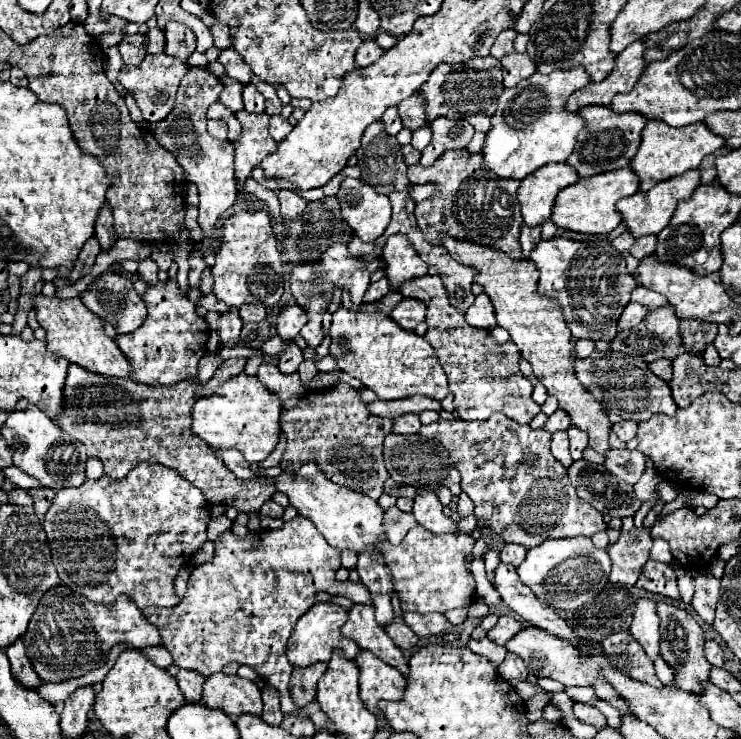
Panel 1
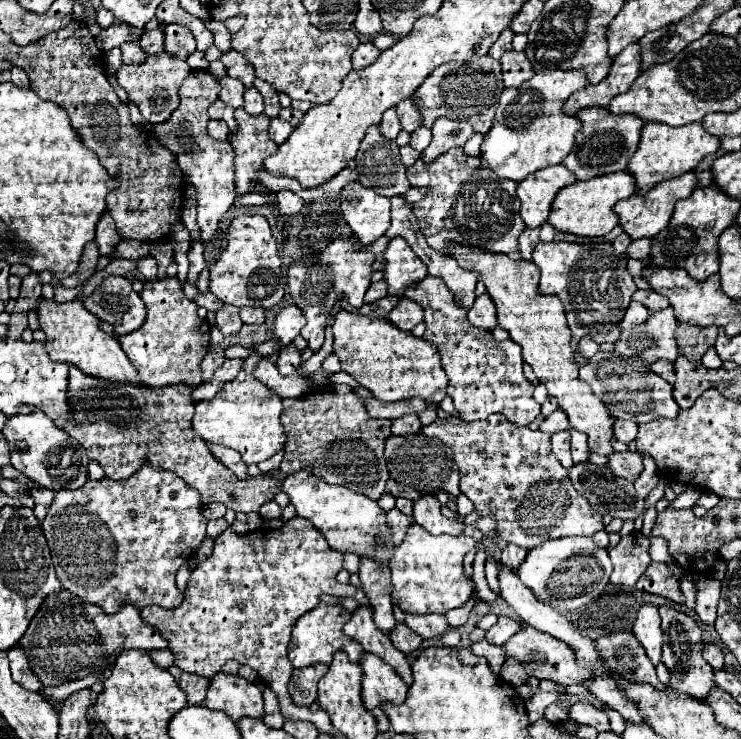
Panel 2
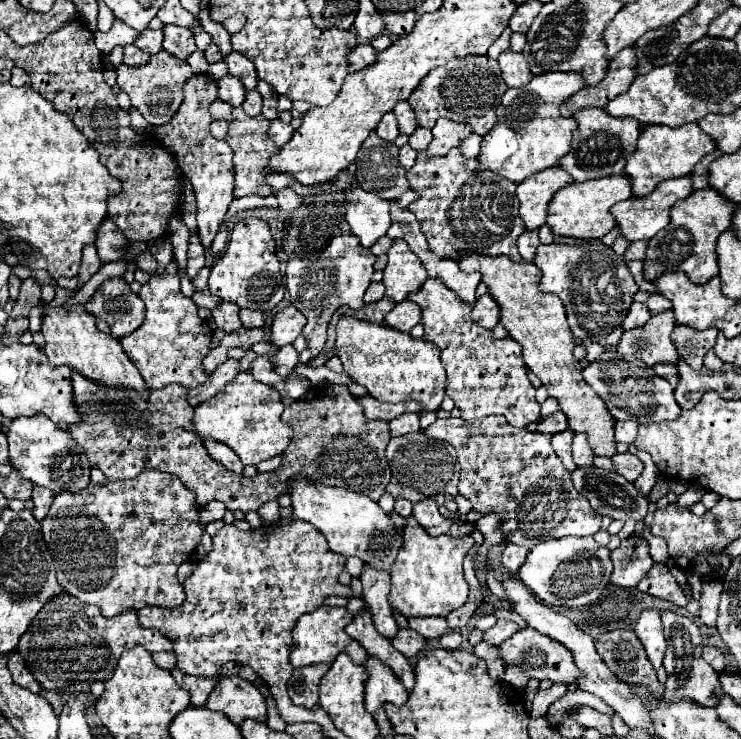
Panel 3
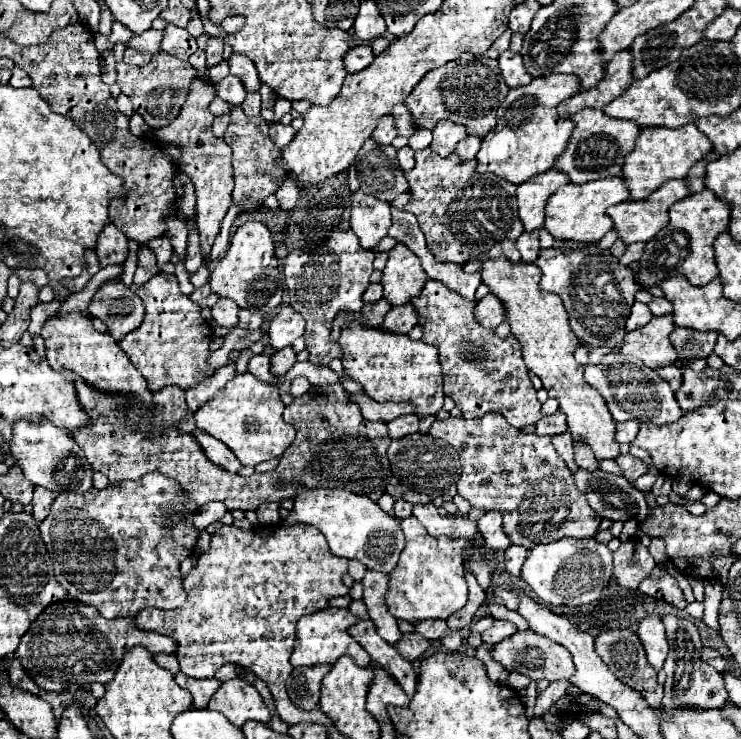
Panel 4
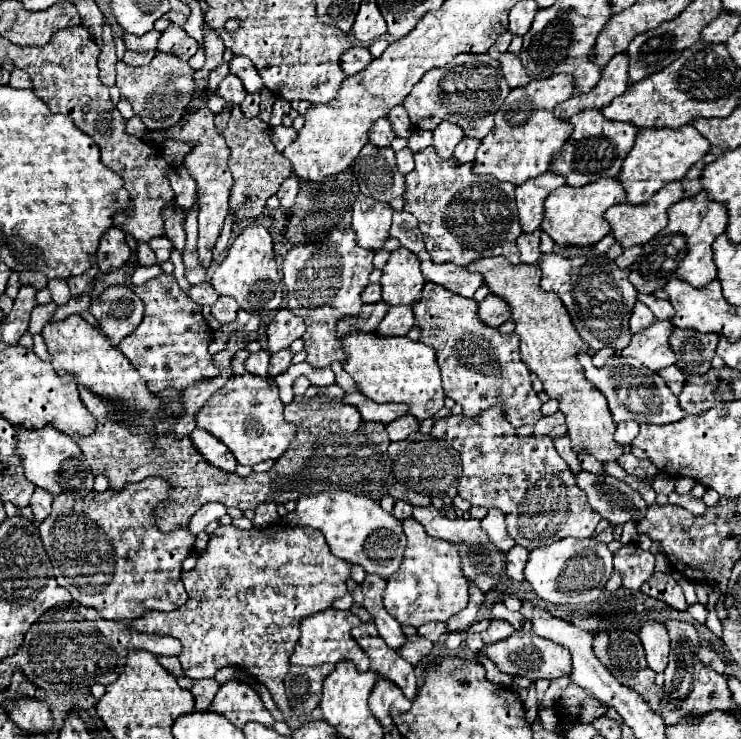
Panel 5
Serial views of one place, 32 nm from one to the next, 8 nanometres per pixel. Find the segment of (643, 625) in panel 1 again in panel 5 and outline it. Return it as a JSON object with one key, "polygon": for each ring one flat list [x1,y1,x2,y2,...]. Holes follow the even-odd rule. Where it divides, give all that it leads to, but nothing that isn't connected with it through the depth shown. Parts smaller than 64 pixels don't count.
{"polygon":[[646,622,638,636,642,640,648,666,654,672,664,672,664,668,668,666,668,654,670,654,670,636,666,628,658,622]]}

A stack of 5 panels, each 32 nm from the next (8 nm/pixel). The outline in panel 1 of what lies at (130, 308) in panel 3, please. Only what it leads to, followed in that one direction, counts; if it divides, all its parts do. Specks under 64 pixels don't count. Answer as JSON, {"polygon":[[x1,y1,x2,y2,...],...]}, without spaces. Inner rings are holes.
{"polygon":[[104,272,80,298,90,312,110,322,118,334,134,332,146,316,146,306,132,282,114,272]]}

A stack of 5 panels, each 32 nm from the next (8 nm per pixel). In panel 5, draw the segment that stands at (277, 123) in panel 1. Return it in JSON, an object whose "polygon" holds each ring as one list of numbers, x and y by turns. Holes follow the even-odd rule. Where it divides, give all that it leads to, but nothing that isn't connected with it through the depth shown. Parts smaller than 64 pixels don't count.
{"polygon":[[276,126,276,128,272,128,272,132,270,132,272,144,274,144,274,148,276,148,278,152,284,152,284,148,286,148,288,144,292,144,292,142,296,140,296,136,298,136,298,132,296,132,294,128,288,128,288,126]]}

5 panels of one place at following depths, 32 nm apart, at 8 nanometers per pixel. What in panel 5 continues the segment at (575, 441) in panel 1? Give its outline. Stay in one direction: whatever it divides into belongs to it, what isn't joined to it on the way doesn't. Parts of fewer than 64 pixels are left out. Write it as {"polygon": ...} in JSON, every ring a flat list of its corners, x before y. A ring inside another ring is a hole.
{"polygon":[[578,454,578,460,580,460,580,464,584,466,584,470,588,470,588,472,592,472,592,474,600,474,600,476,604,476,604,464,600,464,596,458,592,458,590,454]]}

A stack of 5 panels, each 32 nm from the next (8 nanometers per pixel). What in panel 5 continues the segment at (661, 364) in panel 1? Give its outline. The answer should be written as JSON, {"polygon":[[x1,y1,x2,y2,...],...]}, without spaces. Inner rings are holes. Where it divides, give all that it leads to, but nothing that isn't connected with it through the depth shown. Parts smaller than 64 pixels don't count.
{"polygon":[[668,366,668,368,660,370,658,374,664,378,664,382,668,384,668,388,670,388,676,396,680,396,682,386,684,386,684,382,686,382,686,376,682,374,682,370,676,368,676,366]]}

